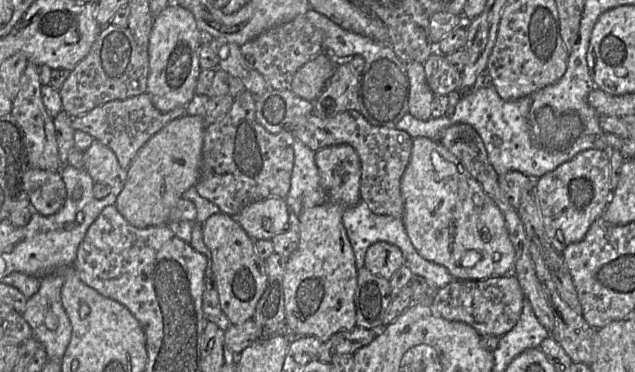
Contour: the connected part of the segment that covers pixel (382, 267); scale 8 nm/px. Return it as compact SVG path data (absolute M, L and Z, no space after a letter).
M387 242L374 243L365 254L364 267L388 281L403 264L405 260L401 250Z

